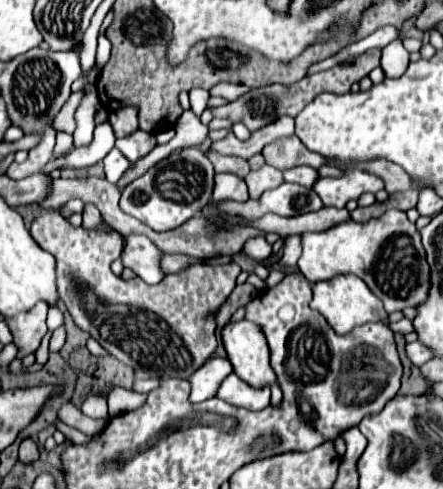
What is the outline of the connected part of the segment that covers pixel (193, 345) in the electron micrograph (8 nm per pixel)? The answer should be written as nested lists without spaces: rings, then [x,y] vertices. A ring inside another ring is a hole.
[[[47,211],[39,217],[35,217],[35,221],[31,225],[31,235],[41,249],[49,251],[57,259],[59,295],[65,301],[65,307],[71,313],[73,321],[83,331],[87,331],[93,339],[97,339],[103,345],[103,349],[109,355],[113,355],[115,359],[119,359],[121,363],[125,363],[133,369],[145,371],[149,375],[157,375],[161,379],[169,379],[169,377],[187,379],[193,371],[197,371],[213,355],[213,351],[217,347],[217,339],[215,339],[215,321],[211,321],[209,311],[217,309],[229,297],[229,293],[235,289],[235,279],[241,273],[241,267],[237,263],[193,265],[181,273],[167,275],[157,285],[147,285],[141,279],[123,281],[113,275],[111,263],[113,263],[113,259],[119,257],[121,241],[123,241],[121,235],[113,229],[85,229],[83,225],[73,227],[57,211]],[[87,299],[99,301],[99,303],[95,303],[93,313],[91,313],[91,301],[87,301]],[[101,303],[123,305],[123,309],[115,309],[111,313],[101,313],[99,311]]]

